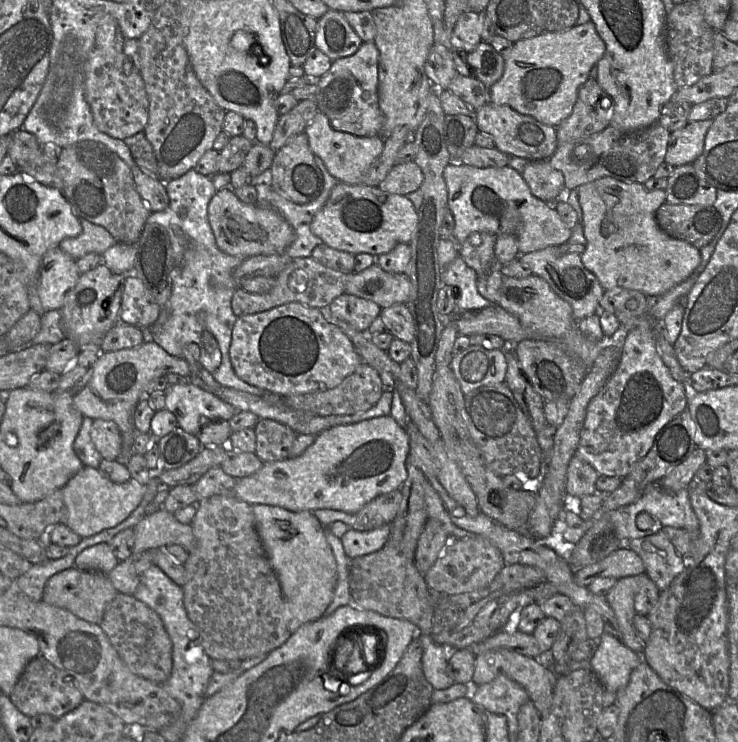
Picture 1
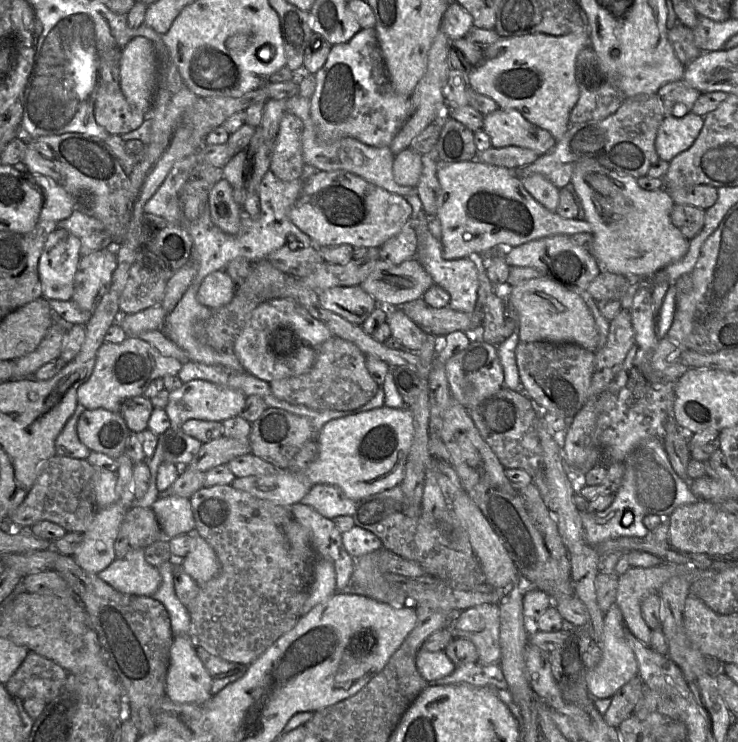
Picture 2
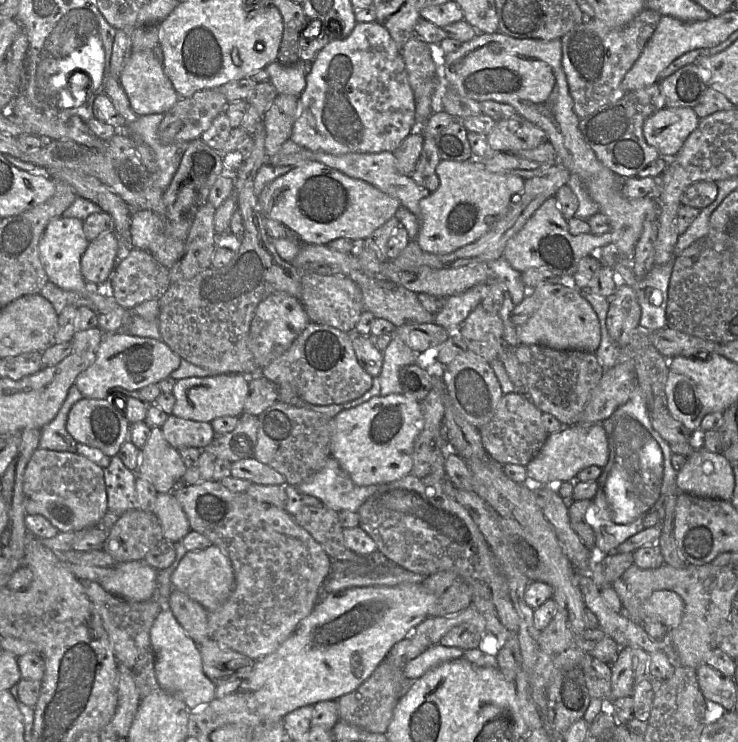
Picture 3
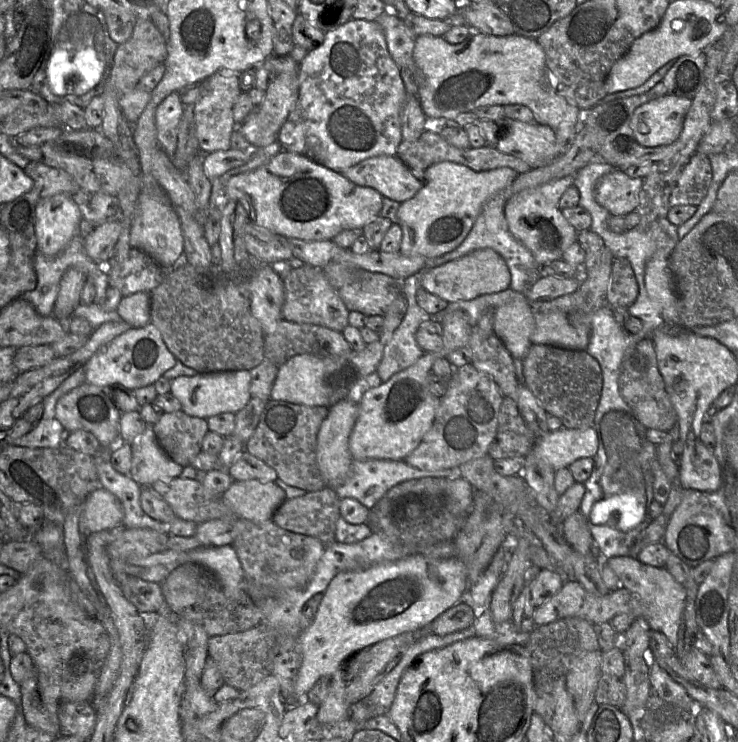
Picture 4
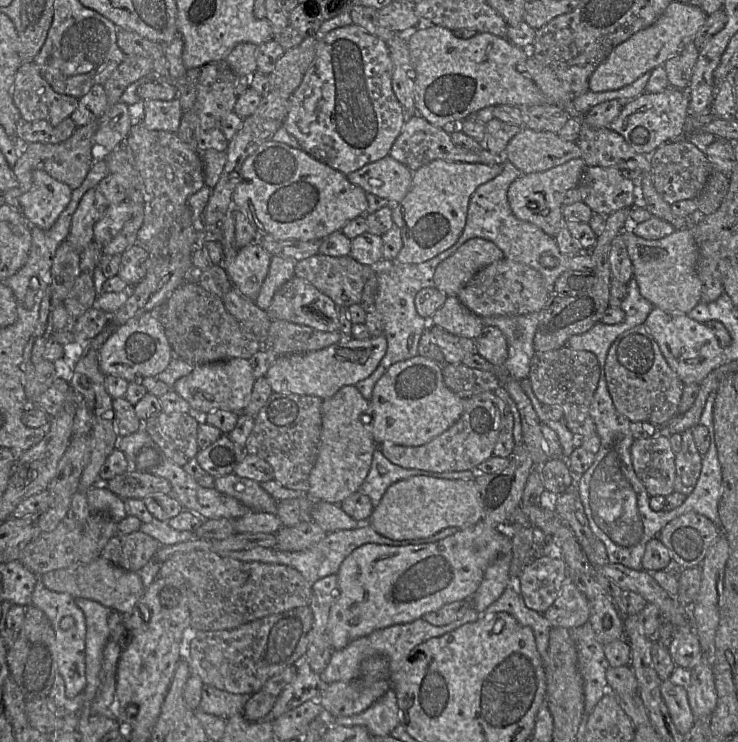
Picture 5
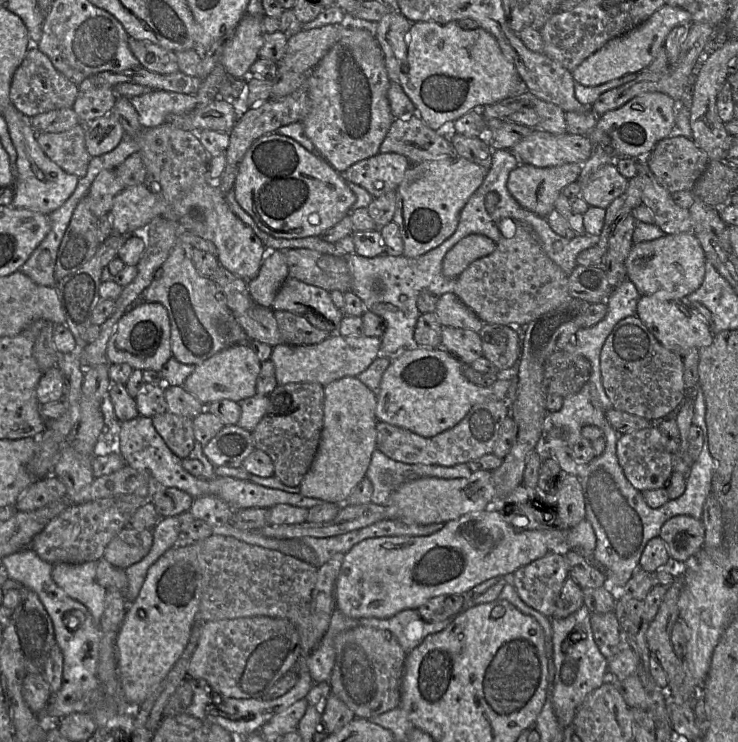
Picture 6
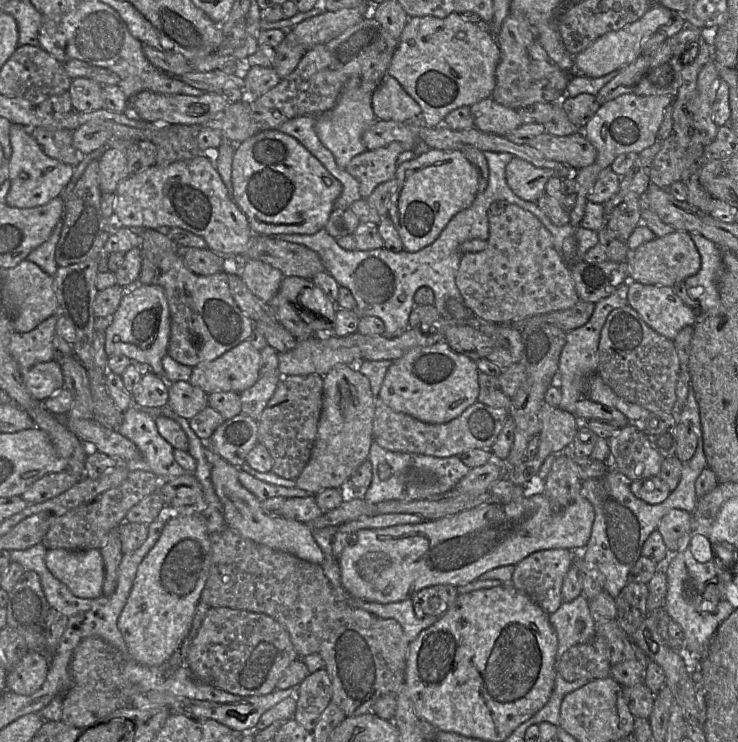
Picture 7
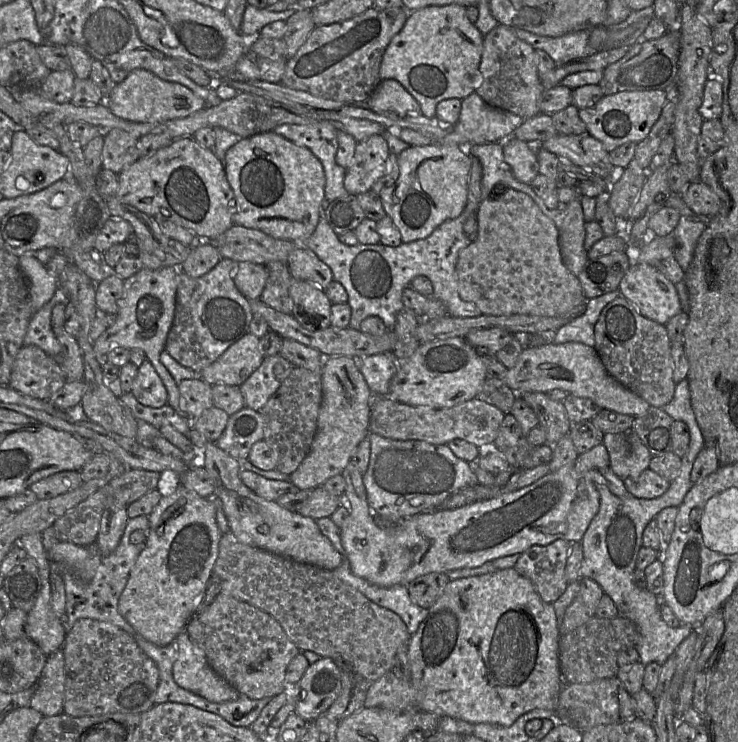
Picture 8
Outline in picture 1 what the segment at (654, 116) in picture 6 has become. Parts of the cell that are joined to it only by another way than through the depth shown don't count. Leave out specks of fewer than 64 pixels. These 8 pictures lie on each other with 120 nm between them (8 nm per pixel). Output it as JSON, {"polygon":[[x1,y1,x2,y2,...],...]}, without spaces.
{"polygon":[[713,119,688,122,683,128,671,132,664,161,674,167,694,162,703,152,705,136,712,122]]}

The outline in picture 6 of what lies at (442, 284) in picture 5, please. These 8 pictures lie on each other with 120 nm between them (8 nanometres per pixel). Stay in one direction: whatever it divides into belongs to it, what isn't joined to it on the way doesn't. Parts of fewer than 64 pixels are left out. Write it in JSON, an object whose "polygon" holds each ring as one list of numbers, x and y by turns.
{"polygon":[[470,234,457,242,444,256,442,273,456,279,473,261,491,254,496,243,483,234]]}

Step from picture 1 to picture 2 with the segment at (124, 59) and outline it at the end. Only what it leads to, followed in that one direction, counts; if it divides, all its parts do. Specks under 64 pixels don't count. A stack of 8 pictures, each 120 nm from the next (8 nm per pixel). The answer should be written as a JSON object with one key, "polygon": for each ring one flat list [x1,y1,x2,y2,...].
{"polygon":[[100,83,96,93,94,107,94,116,96,122,103,127,109,134,122,135,138,129,146,115,135,110,126,100,120,84]]}

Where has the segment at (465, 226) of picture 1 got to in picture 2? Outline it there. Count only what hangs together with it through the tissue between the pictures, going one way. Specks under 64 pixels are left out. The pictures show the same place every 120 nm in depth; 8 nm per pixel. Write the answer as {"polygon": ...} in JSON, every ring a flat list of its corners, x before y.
{"polygon":[[441,162,437,171,440,194,437,199,437,217,441,223,440,242,446,260,466,258,492,249,505,251,532,240,547,236,576,233,592,234,586,220,567,219,556,211,549,211,525,189,523,180,514,169,478,162]]}

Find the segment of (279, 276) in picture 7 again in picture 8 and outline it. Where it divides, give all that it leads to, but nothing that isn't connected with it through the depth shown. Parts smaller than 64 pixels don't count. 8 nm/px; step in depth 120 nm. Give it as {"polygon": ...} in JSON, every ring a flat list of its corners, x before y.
{"polygon":[[238,262,233,271,233,280,239,292,248,300,258,300,268,279,268,271,263,264]]}

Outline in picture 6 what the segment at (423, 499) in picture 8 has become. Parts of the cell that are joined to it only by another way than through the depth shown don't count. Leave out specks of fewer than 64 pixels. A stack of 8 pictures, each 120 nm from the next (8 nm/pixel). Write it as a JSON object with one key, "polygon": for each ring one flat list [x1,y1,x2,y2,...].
{"polygon":[[379,449,371,458,366,476,373,485,370,503,387,505,392,493,402,484,419,478,436,477,443,479,468,478,473,472,466,463,451,467,439,465,407,464,395,461]]}

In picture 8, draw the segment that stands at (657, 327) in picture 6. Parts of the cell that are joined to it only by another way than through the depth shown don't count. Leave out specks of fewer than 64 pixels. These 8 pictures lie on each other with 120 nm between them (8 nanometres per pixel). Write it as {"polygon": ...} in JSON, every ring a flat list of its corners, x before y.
{"polygon":[[634,260,619,291,644,317,661,325,682,312,675,285,656,267]]}

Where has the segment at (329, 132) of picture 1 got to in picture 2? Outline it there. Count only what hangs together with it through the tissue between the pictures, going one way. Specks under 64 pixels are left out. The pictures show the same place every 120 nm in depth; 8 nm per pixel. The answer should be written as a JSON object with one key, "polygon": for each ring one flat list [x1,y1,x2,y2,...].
{"polygon":[[300,95,290,97,286,99,286,107,288,112,296,115,303,123,301,147,303,160,307,165,313,166,319,171,343,170,403,197,418,194,417,186,402,186,395,182,393,177,393,161,395,155,389,146,373,147,352,137,342,137,332,142,325,142,317,135,315,124,310,115,309,98]]}

